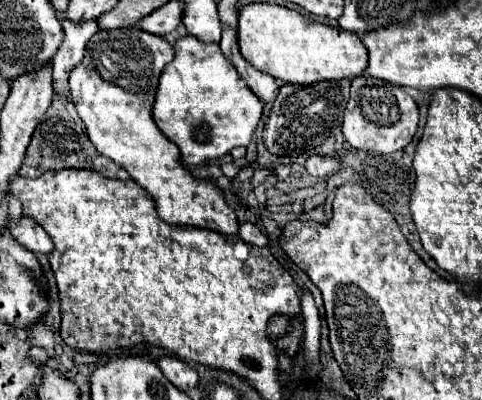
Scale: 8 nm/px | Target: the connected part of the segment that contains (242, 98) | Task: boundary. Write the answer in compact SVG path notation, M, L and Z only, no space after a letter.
M182 36L172 48L174 60L160 74L152 118L180 148L180 160L190 166L202 164L228 154L236 146L248 146L262 116L262 104L226 60L220 46L200 44L194 36Z

